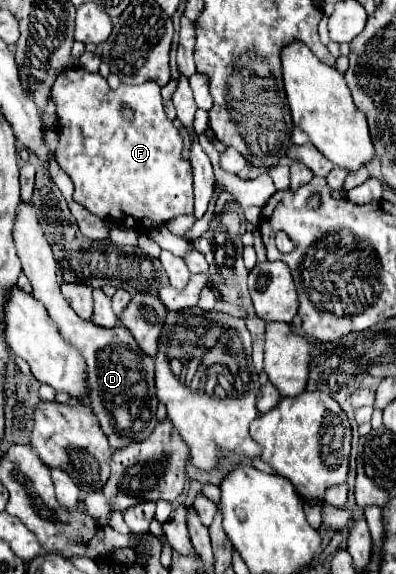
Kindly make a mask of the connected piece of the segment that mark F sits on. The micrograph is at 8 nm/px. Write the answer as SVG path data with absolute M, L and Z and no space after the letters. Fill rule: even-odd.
M68 68L56 78L52 86L52 96L58 106L60 126L60 144L56 152L62 168L74 182L74 200L78 204L82 204L86 210L90 210L102 220L122 220L122 226L136 228L142 232L164 226L170 218L192 214L192 168L190 162L180 158L182 136L164 112L160 86L156 82L144 82L142 86L120 84L116 90L106 90L106 78L102 78L100 72ZM124 106L134 112L132 120L126 120L122 116Z

